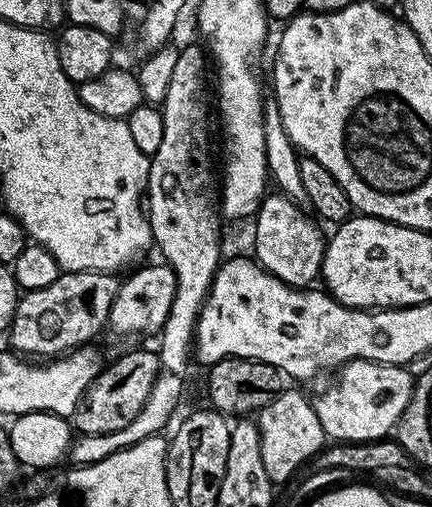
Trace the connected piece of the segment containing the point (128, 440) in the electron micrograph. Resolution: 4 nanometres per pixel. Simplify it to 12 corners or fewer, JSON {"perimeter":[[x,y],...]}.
{"perimeter":[[201,45],[179,49],[148,165],[153,245],[175,272],[160,373],[125,428],[73,437],[73,467],[159,435],[222,261]]}

